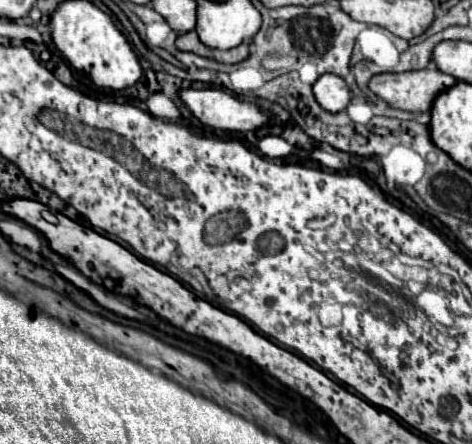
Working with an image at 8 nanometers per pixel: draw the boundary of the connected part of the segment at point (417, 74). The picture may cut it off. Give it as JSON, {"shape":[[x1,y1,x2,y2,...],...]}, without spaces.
{"shape":[[426,68,402,74,376,74,370,80,370,90,386,100,392,108,408,112,430,112,434,98,454,84,454,76]]}

